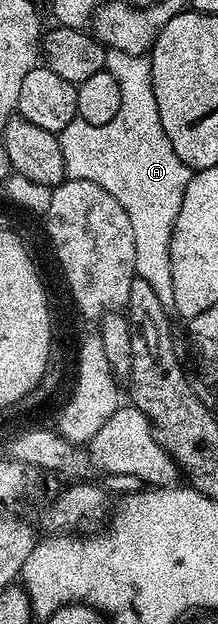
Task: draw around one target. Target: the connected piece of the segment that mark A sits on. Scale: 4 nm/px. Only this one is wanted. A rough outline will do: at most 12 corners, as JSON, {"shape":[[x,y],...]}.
{"shape":[[106,50],[107,125],[60,132],[65,174],[127,213],[136,278],[172,309],[191,169],[159,121],[149,55]]}

